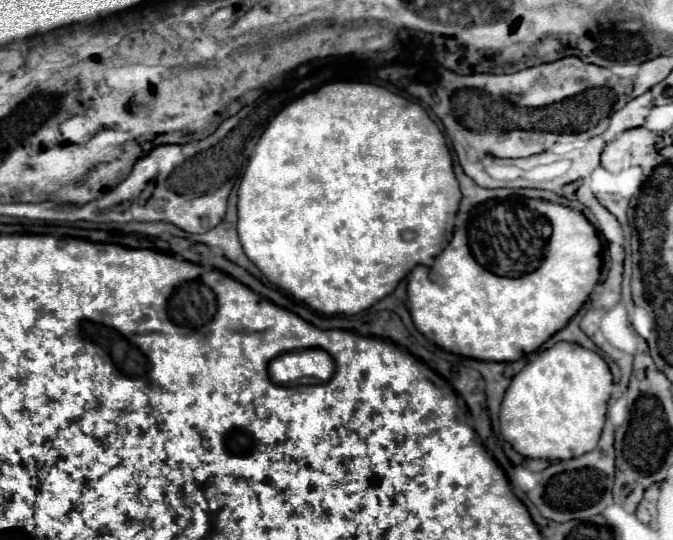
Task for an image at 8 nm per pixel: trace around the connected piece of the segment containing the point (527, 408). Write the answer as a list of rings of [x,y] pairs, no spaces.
[[[560,341],[550,349],[532,354],[526,367],[512,379],[500,409],[502,437],[514,447],[514,451],[518,451],[524,457],[548,459],[548,461],[580,457],[598,445],[604,427],[606,403],[610,395],[612,395],[612,373],[606,361],[598,353],[588,351],[578,343]]]

